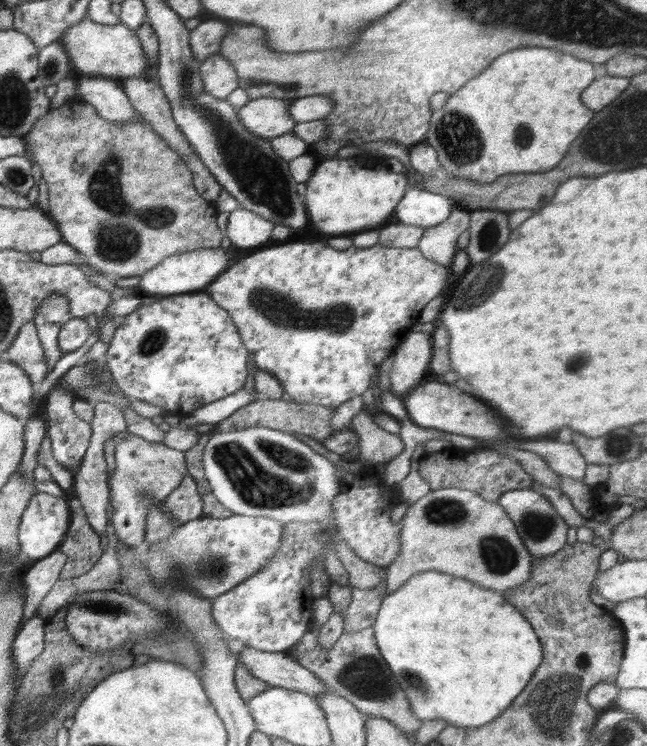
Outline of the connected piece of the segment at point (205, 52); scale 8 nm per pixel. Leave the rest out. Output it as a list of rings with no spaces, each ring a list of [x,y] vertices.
[[[219,19],[201,22],[190,30],[190,48],[194,58],[198,58],[198,62],[202,63],[206,58],[219,52],[222,37],[226,36],[228,27],[229,21]]]

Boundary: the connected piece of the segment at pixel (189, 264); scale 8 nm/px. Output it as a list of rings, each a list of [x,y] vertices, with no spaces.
[[[220,246],[220,248],[200,248],[200,250],[192,250],[192,252],[183,252],[165,258],[150,271],[142,274],[137,287],[146,296],[150,296],[150,294],[162,294],[162,296],[168,294],[170,296],[198,292],[198,290],[205,291],[209,284],[230,266],[230,262],[232,262],[232,248],[226,250]]]

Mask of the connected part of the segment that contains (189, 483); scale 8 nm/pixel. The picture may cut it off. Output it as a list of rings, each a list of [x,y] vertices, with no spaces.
[[[190,474],[184,475],[180,484],[166,496],[162,509],[168,509],[182,524],[203,516],[203,500]]]

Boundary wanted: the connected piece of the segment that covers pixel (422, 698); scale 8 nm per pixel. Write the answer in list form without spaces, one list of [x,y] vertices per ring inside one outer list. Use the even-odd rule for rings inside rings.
[[[428,571],[414,574],[412,578],[408,579],[409,582],[406,582],[399,590],[383,598],[372,627],[374,627],[377,647],[392,674],[394,674],[400,690],[406,694],[414,716],[422,722],[426,720],[446,720],[447,725],[462,726],[464,729],[470,728],[470,726],[478,728],[478,726],[481,727],[484,724],[488,724],[488,722],[492,722],[492,720],[496,720],[500,714],[504,714],[510,708],[514,698],[522,692],[522,688],[526,688],[526,684],[534,676],[534,670],[542,664],[544,649],[542,649],[542,643],[534,632],[532,625],[514,606],[506,602],[502,593],[477,586],[465,578],[455,577],[450,573],[444,574],[438,571]]]

